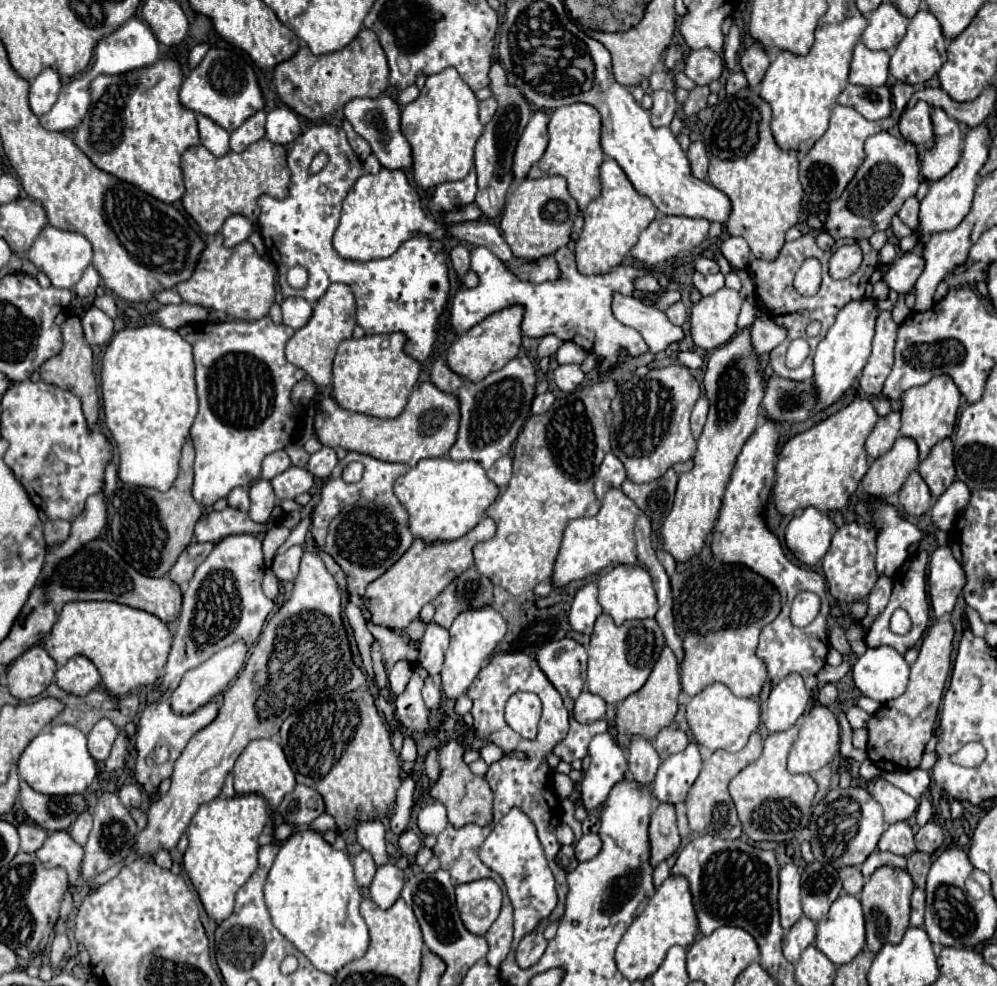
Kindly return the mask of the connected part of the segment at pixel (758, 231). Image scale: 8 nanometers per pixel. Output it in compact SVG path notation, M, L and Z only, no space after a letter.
M749 86L733 96L725 96L713 108L713 116L703 132L709 156L709 180L731 200L733 212L727 230L743 236L753 256L775 260L785 242L785 232L797 224L803 188L797 178L799 156L795 150L777 146L771 134L771 106Z

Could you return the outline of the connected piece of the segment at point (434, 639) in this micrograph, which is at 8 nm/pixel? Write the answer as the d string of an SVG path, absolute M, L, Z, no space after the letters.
M427 624L421 648L419 648L419 664L429 674L439 674L443 666L443 654L449 646L449 632L439 624Z

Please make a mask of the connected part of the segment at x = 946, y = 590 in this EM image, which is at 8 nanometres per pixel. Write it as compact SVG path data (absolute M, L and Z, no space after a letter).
M937 546L929 558L929 598L931 598L931 606L933 606L933 614L937 618L945 616L945 614L951 614L955 604L957 604L957 598L961 596L963 588L967 584L967 576L965 576L965 570L963 566L955 560L953 552L949 546Z

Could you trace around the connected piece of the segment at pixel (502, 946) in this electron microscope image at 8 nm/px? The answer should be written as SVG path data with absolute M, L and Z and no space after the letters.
M503 894L503 908L501 908L499 918L493 922L493 926L487 930L485 936L489 942L487 962L489 962L489 966L497 968L509 954L511 940L513 940L513 906L511 906L507 894Z

